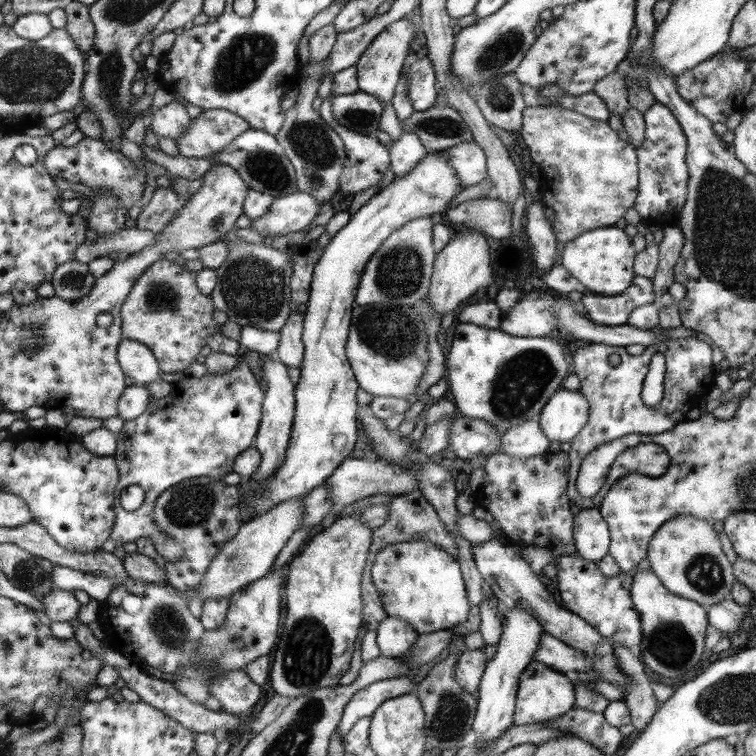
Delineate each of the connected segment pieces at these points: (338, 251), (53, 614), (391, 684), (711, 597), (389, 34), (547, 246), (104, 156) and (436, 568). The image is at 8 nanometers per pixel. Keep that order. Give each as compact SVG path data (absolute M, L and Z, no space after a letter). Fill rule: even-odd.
M440 152L429 153L409 174L394 179L388 187L376 193L350 217L348 224L331 238L323 250L313 270L311 291L303 317L301 339L305 353L300 367L300 381L296 386L296 419L287 458L273 478L265 482L245 479L239 485L242 500L240 516L245 522L286 500L306 496L324 483L348 454L352 454L358 438L358 382L346 354L361 276L369 260L391 234L418 217L444 214L450 199L460 189L459 178L448 159L442 157Z
M60 588L49 594L44 601L44 617L51 624L76 620L80 606L82 606L80 600L74 595L74 591L70 592Z
M414 672L400 678L378 680L353 694L344 707L343 717L337 726L338 736L341 740L349 734L357 720L366 716L371 717L385 701L403 694L414 693L417 686L414 687L412 679L410 679L413 675Z
M692 516L669 520L653 536L648 558L653 573L676 596L684 596L707 609L732 598L733 586L738 580L732 574L732 564L724 556L718 534L714 532L709 521Z
M404 19L389 25L370 43L356 64L359 90L376 96L382 106L386 106L394 98L397 84L403 72L405 58L411 54L417 41L415 36L418 29L418 26L414 26Z
M530 201L527 205L524 217L528 220L524 223L524 231L530 238L532 245L533 260L536 266L543 272L554 266L558 258L558 244L554 238L555 230L552 230L550 222L544 216L544 210L540 203Z
M84 137L77 145L66 147L58 145L46 158L46 168L54 178L65 178L72 186L86 184L94 189L111 190L117 202L130 210L134 204L140 204L146 186L145 158L133 164L120 151L112 150L103 138Z
M421 540L388 544L370 567L384 612L405 620L419 635L450 630L468 620L471 604L460 565L437 544Z

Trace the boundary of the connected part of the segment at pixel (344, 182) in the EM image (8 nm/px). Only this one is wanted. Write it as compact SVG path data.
M331 93L323 100L318 114L321 115L323 121L328 126L331 126L334 132L339 134L339 137L343 140L344 150L346 151L346 162L344 162L344 168L342 168L342 172L340 173L339 190L348 192L348 194L356 194L356 192L362 192L362 190L372 188L374 184L381 182L384 172L392 166L390 147L380 143L376 136L366 136L365 133L354 132L338 124L338 121L333 119L331 113L331 98L333 96L334 94Z

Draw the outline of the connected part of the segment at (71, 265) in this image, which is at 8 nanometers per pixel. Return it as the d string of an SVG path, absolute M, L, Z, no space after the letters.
M73 260L58 268L53 283L57 288L57 295L72 302L92 292L96 279L91 273L91 264Z

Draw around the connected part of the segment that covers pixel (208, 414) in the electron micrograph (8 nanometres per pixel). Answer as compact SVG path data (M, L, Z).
M240 362L236 365L236 369L234 371L230 371L228 375L210 375L206 374L206 376L196 379L191 376L181 375L181 377L173 379L174 381L174 390L165 398L160 398L160 400L154 400L154 396L152 396L150 403L148 403L148 409L144 414L141 414L138 418L132 421L124 422L124 426L122 430L116 432L116 440L117 440L117 449L113 454L117 459L117 467L120 469L120 489L124 490L130 484L136 484L143 488L146 493L146 498L144 503L138 510L134 510L134 512L126 512L124 508L122 508L121 504L117 503L117 523L114 524L113 535L111 536L112 540L116 540L117 547L121 546L121 544L126 544L127 542L147 542L152 544L157 552L159 553L158 560L162 562L164 565L169 566L179 566L183 564L183 555L185 554L185 548L177 543L171 535L167 535L160 527L159 524L155 521L155 513L154 508L156 508L156 503L158 498L168 490L169 487L173 487L182 481L188 479L196 479L198 477L214 477L215 479L222 480L227 474L234 472L234 467L236 465L236 460L241 452L249 450L253 447L253 444L256 443L257 433L260 431L261 427L261 416L264 412L264 390L260 392L260 384L258 384L257 378L254 376L254 373L249 368L248 365Z

